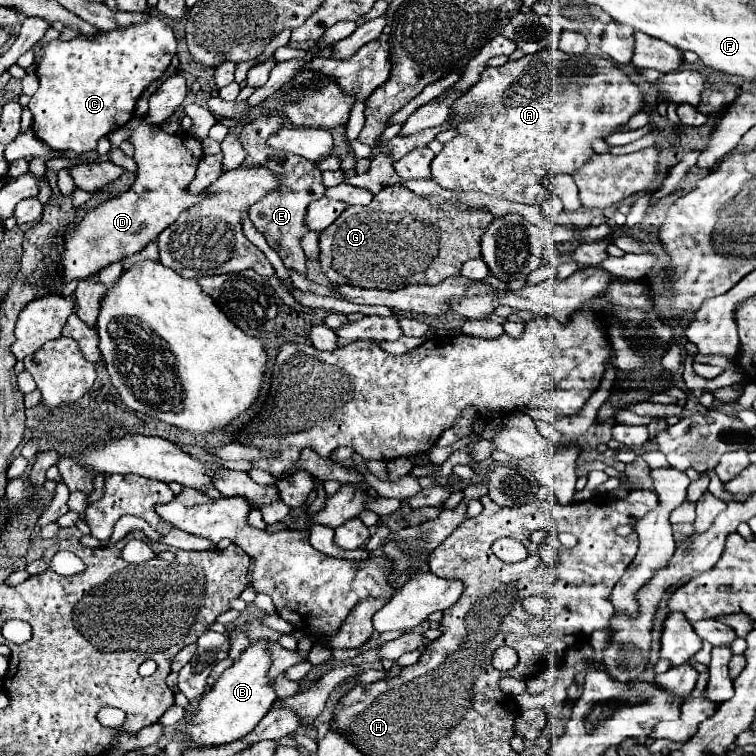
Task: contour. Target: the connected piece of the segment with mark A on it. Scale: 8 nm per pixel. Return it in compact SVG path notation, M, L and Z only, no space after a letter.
M539 51L537 55L525 55L523 59L519 61L507 61L503 67L489 67L481 73L481 79L477 85L473 85L467 95L463 95L461 99L457 99L453 103L451 109L457 109L465 115L471 115L469 121L463 121L457 129L459 129L459 135L455 139L451 139L449 143L445 143L443 151L433 159L431 163L431 173L433 173L433 181L437 179L437 183L445 189L455 189L455 191L481 191L481 193L489 193L489 195L495 195L499 199L507 199L507 201L513 201L513 203L527 203L527 205L541 205L549 193L545 191L543 187L543 179L547 175L569 174L573 171L577 171L583 163L587 163L589 157L593 157L593 149L591 149L591 141L593 139L605 139L613 133L615 127L627 123L635 113L639 113L643 109L643 95L639 91L637 85L633 85L619 69L617 65L613 65L611 61L605 61L601 57L567 57L567 59L547 59L545 53L549 51Z

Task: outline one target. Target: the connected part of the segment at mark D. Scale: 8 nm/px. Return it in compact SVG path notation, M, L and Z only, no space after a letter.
M137 115L127 123L127 129L131 131L129 141L135 147L133 159L139 165L137 179L127 193L89 211L81 225L65 239L65 251L61 255L65 279L87 279L109 263L141 251L149 241L155 241L185 207L203 199L203 195L187 191L203 157L203 147L197 139L187 133L169 135Z

